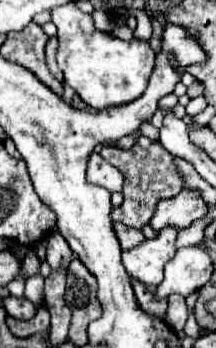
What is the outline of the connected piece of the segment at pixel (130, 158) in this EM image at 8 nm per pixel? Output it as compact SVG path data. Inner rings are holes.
M139 136L137 144L131 150L119 150L113 146L103 146L101 156L111 162L115 168L119 168L125 176L125 186L123 186L123 196L125 202L113 210L113 220L115 222L123 222L125 226L137 228L141 230L149 218L155 214L157 202L169 196L177 196L183 190L183 176L179 174L173 156L159 144L159 142L151 142L145 136Z

